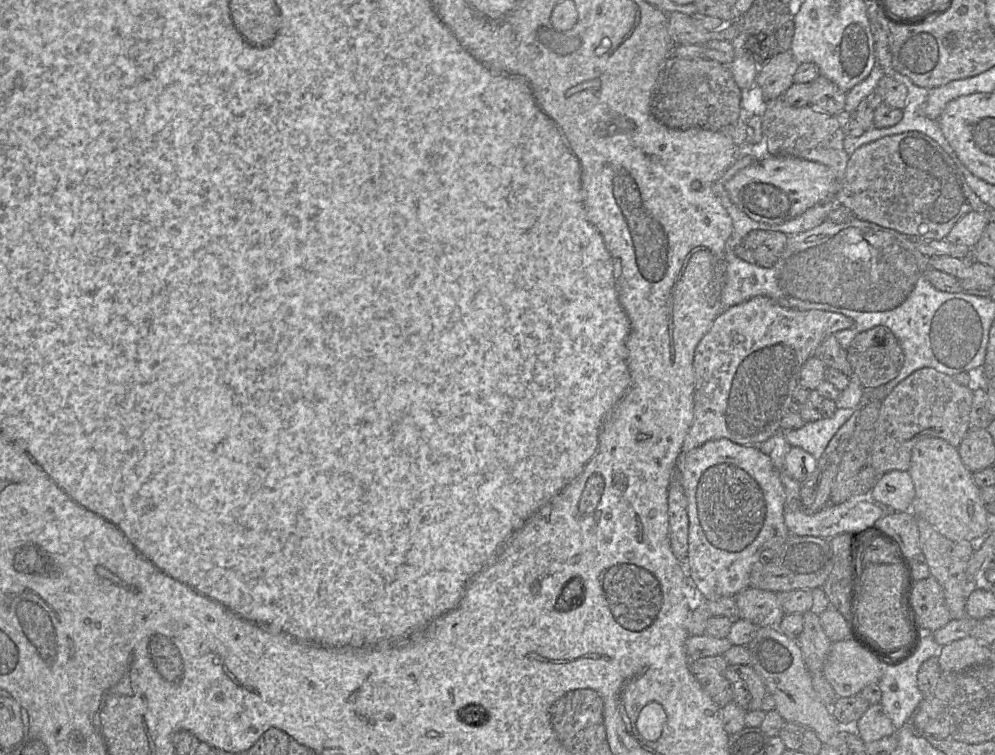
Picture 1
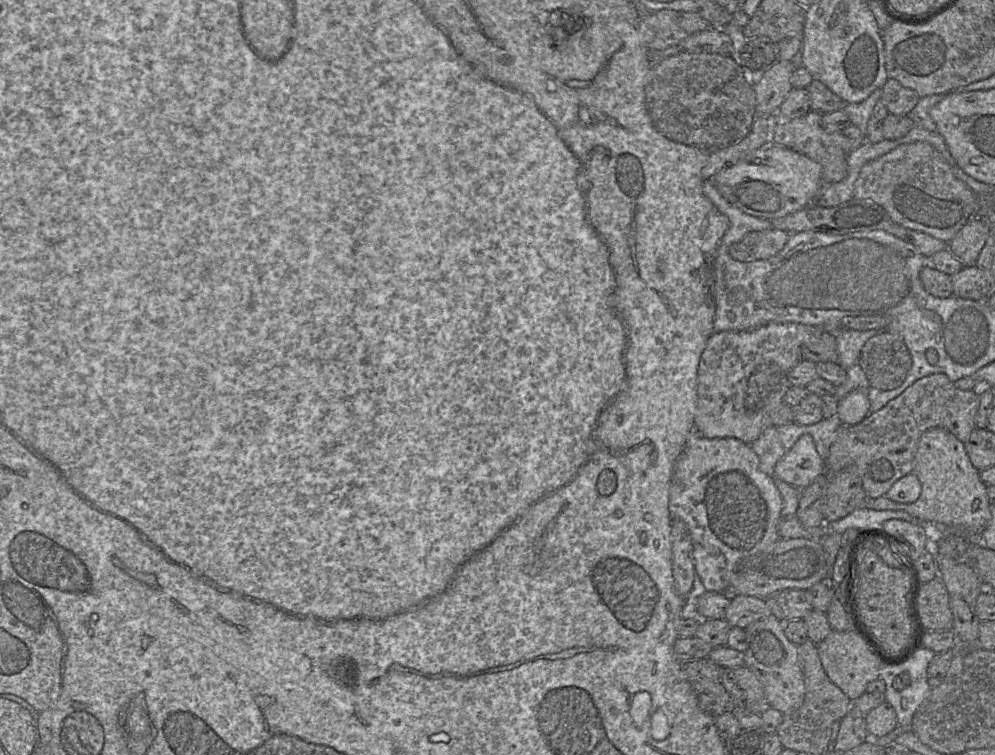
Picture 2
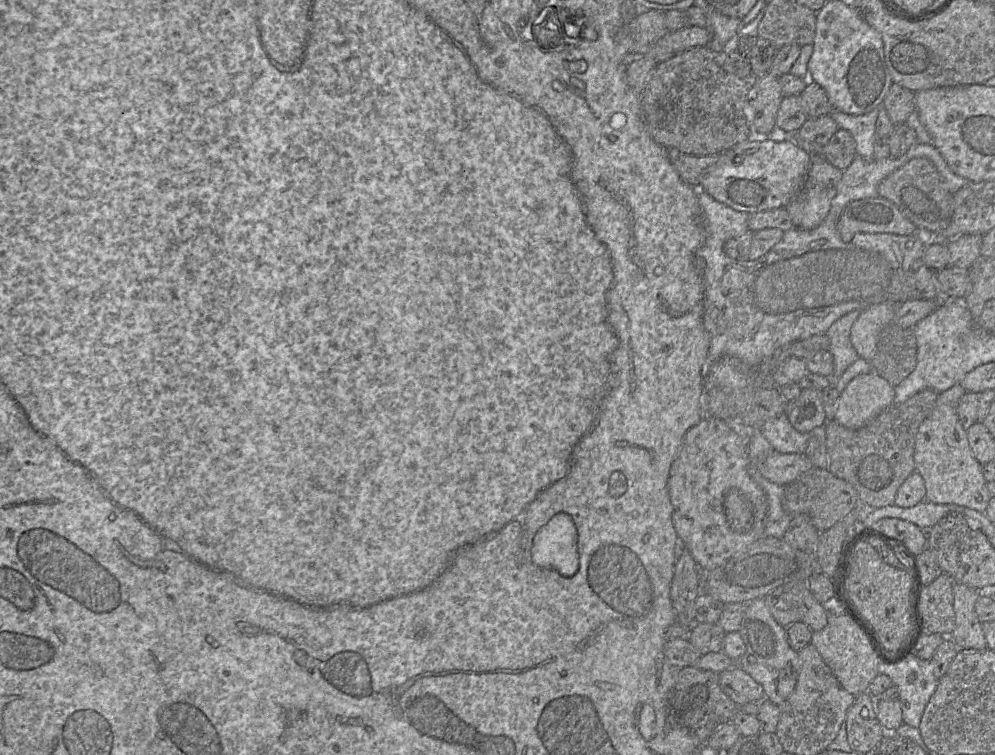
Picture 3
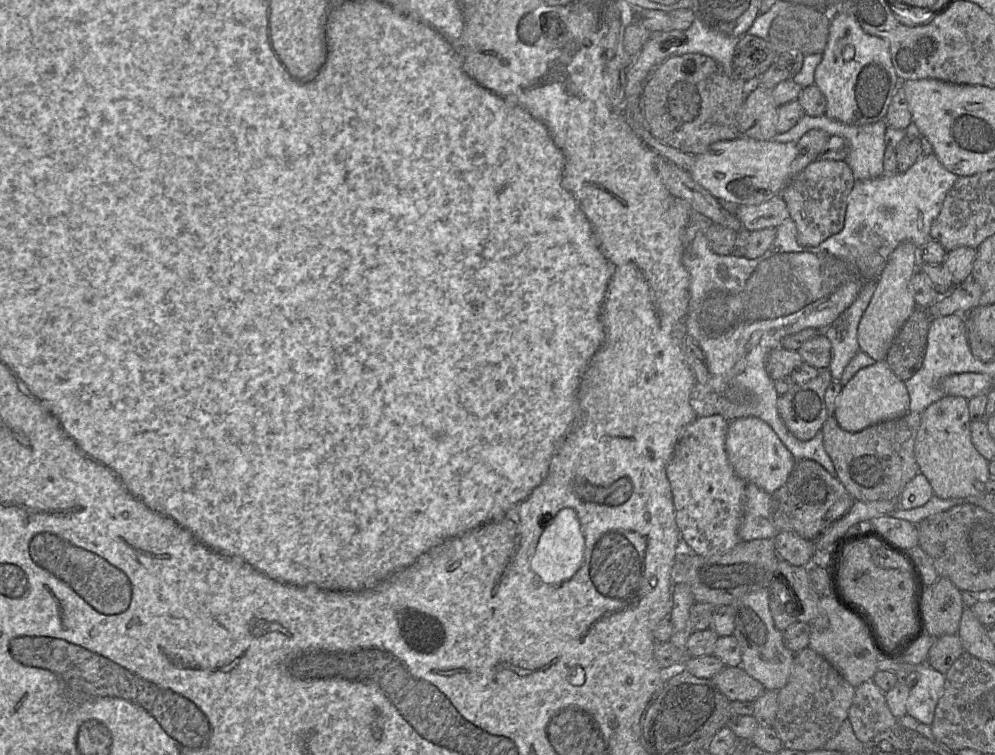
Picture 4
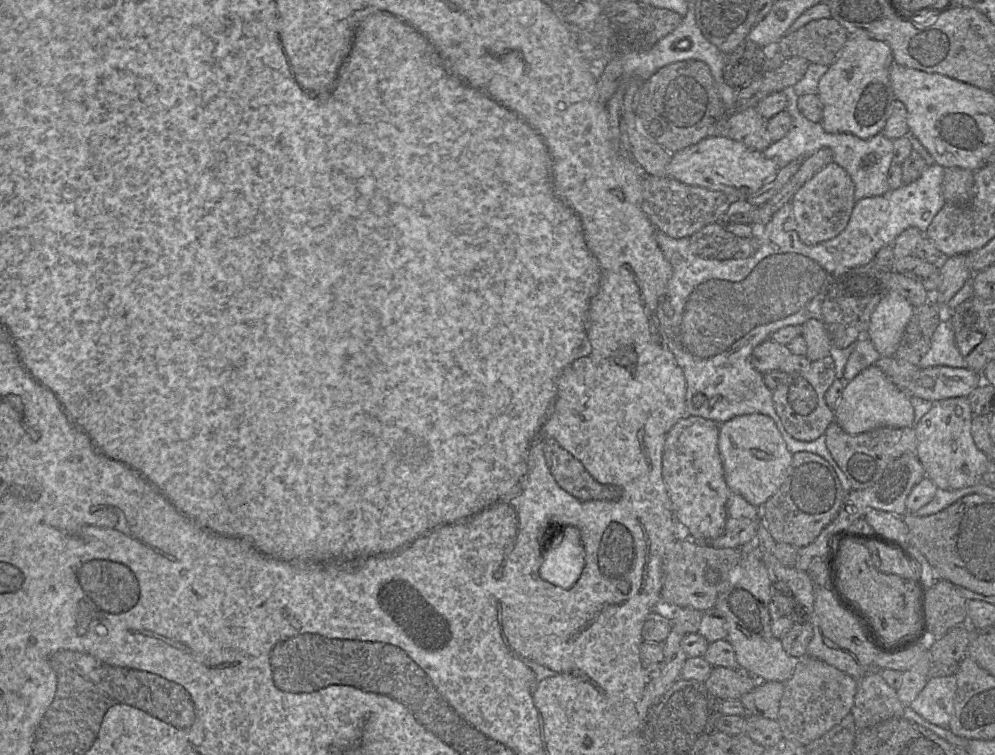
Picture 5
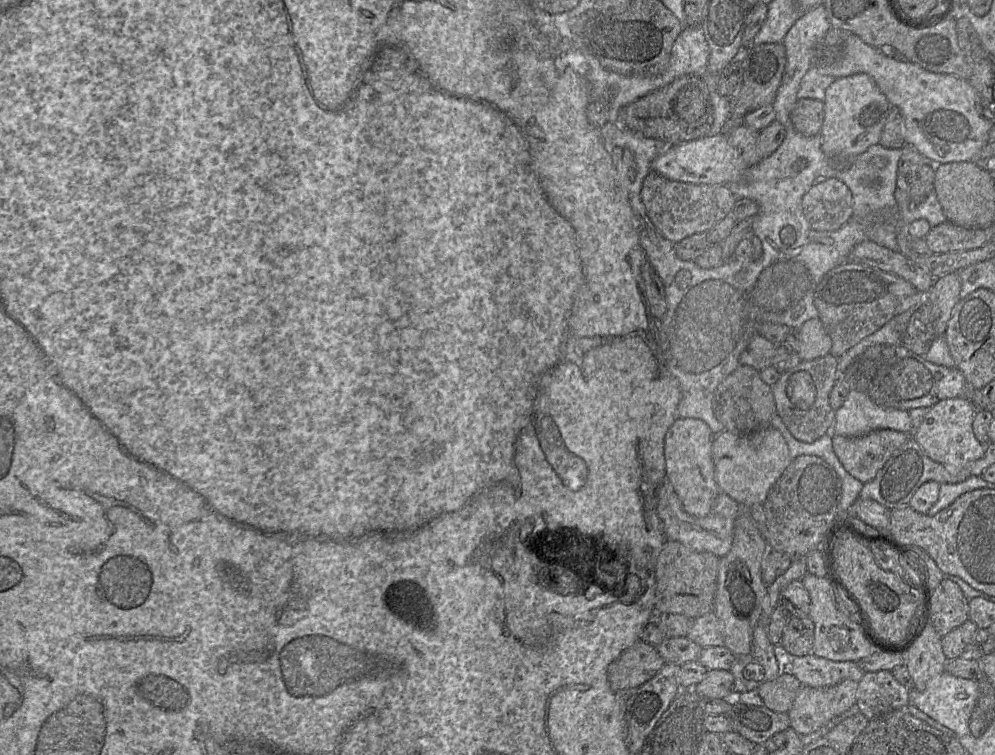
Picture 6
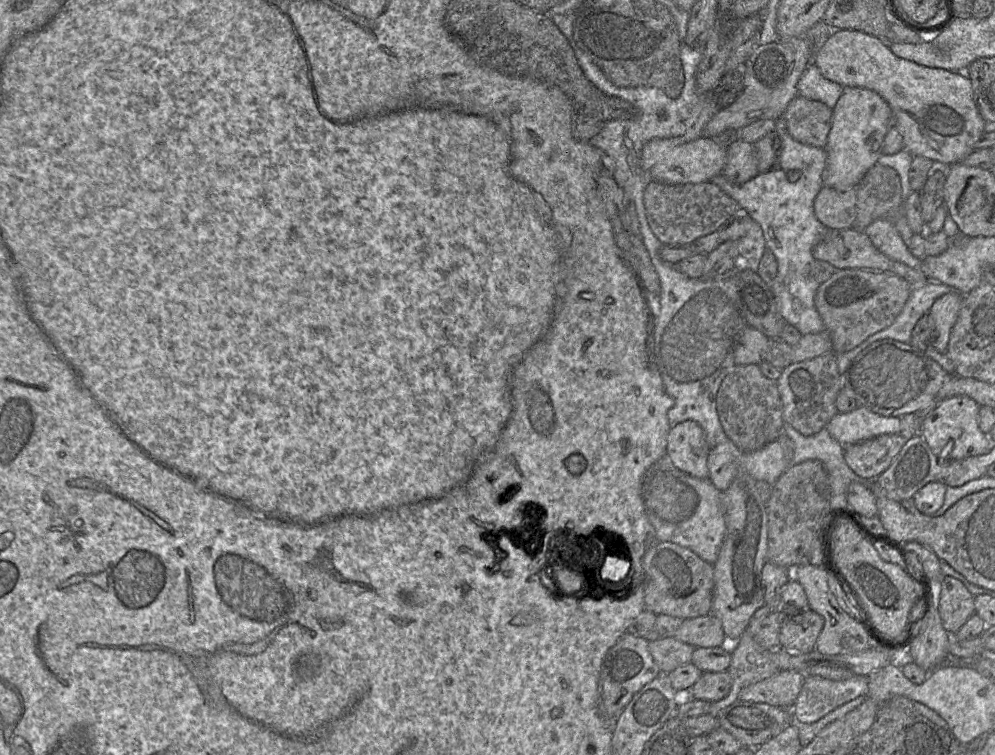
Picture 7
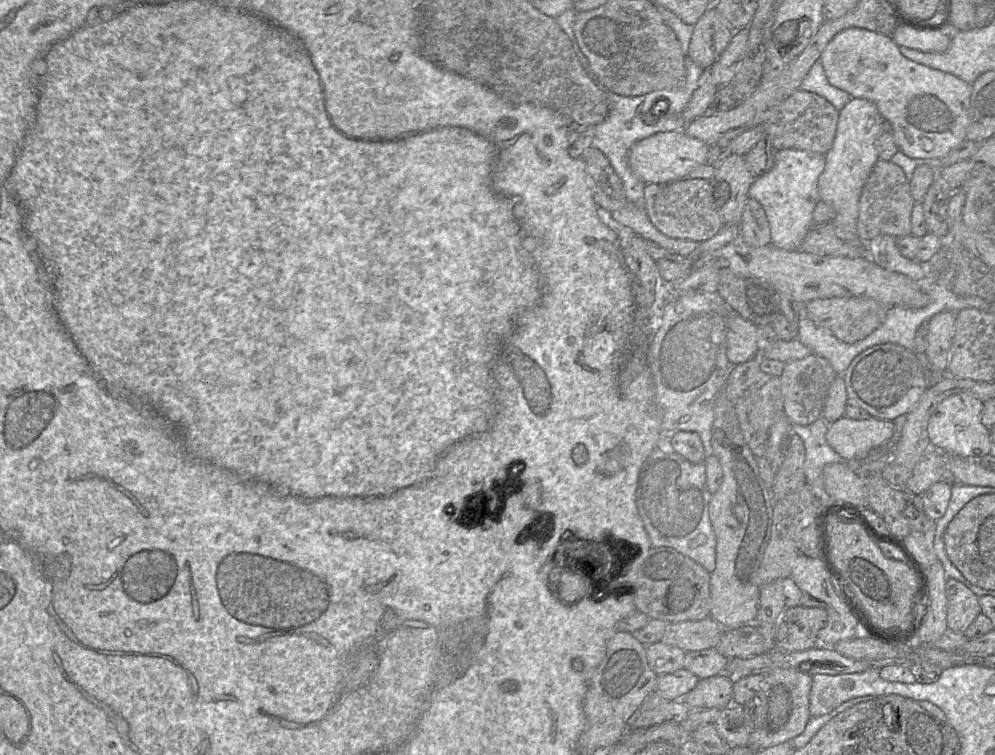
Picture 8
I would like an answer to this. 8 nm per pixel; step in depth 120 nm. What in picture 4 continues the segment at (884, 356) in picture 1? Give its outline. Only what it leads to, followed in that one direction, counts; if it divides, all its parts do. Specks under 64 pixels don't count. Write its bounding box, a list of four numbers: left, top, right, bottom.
[884,306,934,381]

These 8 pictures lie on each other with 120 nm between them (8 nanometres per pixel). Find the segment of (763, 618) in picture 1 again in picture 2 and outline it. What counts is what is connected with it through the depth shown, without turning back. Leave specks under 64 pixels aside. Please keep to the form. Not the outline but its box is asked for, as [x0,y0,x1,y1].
[725,594,771,629]

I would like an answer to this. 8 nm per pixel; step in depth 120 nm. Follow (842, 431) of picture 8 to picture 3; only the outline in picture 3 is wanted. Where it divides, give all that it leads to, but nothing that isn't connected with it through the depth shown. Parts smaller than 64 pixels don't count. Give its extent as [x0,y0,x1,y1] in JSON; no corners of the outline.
[834,371,895,429]

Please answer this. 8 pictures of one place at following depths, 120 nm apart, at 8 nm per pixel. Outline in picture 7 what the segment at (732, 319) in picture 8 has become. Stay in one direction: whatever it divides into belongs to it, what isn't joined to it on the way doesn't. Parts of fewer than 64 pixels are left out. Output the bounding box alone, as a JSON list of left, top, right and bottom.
[734,326,768,366]

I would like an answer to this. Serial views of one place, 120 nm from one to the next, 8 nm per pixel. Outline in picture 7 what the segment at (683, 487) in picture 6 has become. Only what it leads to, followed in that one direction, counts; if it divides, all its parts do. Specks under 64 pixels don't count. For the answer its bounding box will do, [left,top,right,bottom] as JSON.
[666,420,709,478]

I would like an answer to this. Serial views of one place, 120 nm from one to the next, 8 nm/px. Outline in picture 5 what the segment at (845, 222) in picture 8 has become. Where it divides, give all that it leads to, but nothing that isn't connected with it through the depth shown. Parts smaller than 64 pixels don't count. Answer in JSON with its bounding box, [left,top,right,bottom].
[818,34,895,139]

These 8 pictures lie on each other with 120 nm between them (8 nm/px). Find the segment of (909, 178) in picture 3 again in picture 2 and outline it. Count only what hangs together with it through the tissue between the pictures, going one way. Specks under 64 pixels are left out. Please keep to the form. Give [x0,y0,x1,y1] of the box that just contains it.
[853,142,979,243]

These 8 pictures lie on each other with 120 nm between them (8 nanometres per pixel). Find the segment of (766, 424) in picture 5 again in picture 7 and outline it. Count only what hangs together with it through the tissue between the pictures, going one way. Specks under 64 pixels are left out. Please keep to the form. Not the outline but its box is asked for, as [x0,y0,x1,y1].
[707,438,789,492]

